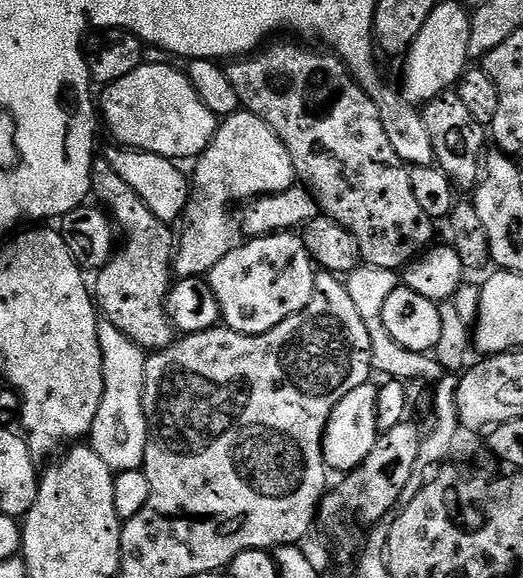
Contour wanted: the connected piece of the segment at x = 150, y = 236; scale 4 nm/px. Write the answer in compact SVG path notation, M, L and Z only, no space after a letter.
M97 158L93 161L93 172L89 175L93 183L91 192L95 197L96 203L102 209L107 210L114 225L119 229L119 236L125 241L120 241L119 247L110 256L108 263L96 273L97 285L92 285L91 291L95 297L95 303L99 309L100 315L111 322L111 326L115 326L119 330L123 330L123 334L127 334L127 338L131 338L131 342L135 342L140 348L144 348L146 353L152 354L160 352L161 349L169 347L175 340L175 329L173 323L169 320L169 311L165 309L165 302L169 299L169 289L175 280L173 271L173 257L175 255L175 232L173 232L166 221L155 218L155 214L151 214L151 210L143 202L143 198L139 198L139 194L135 194L135 190L131 190L131 186L127 186L127 182L123 182L123 178L119 178L119 174L115 174L115 169L111 167L111 162L107 162L104 158Z

